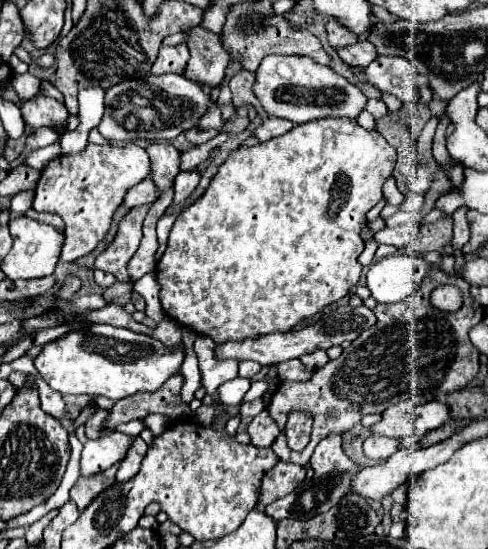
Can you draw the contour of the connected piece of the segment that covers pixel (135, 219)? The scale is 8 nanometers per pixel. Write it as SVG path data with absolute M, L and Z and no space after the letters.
M150 205L144 207L134 207L120 223L118 235L114 243L102 251L96 259L96 269L104 269L106 273L111 273L117 281L131 282L127 271L128 261L136 253L140 239L142 239L142 221L148 213Z

